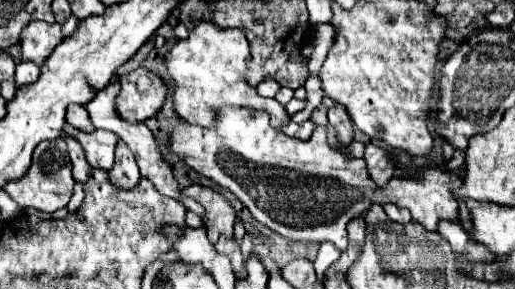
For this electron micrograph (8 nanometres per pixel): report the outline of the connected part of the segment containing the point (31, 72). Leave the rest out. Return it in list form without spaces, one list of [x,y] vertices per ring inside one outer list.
[[[22,61],[20,65],[16,65],[16,85],[28,85],[34,83],[40,75],[40,67],[30,63],[30,61]]]

